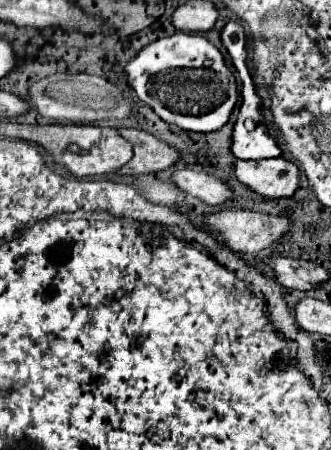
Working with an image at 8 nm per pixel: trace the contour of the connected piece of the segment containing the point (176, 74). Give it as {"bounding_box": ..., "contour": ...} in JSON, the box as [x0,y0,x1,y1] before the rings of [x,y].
{"bounding_box":[125,34,237,132],"contour":[[[173,34],[167,38],[161,38],[149,46],[145,46],[131,62],[125,66],[127,78],[131,88],[137,92],[139,100],[149,104],[159,118],[163,118],[169,124],[175,124],[183,130],[193,132],[215,132],[221,130],[237,104],[237,80],[229,66],[225,64],[223,54],[203,36],[199,34]]]}

